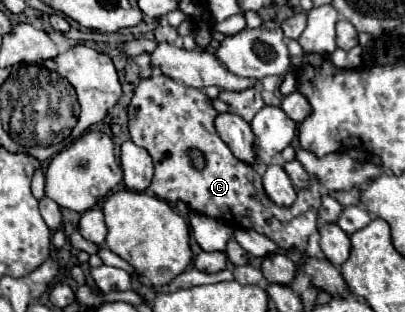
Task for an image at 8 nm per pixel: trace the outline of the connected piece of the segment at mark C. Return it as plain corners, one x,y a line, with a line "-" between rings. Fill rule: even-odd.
151,76
151,78
141,80
141,84
135,88
133,100
129,104
129,134
131,134
131,140
137,146
145,148
149,152
149,156
153,158
155,174
153,174
153,180
149,186
151,192
157,194
157,198
167,200
167,202
183,200
195,212
205,214
209,218
221,218
231,228
239,228
239,226
245,230
253,228
255,232
271,238
283,250
305,252
309,236
317,230
317,210
321,206
319,182
313,178
311,188
301,190
297,194
297,200
293,202
293,206
289,206
289,208
275,206
265,194
261,182
262,177
257,169
251,164
238,160
229,150
229,146
219,138
215,124
213,124
215,116
217,116
217,112
209,106
209,98
197,88
183,86
181,82
167,78
167,76
-
189,148
199,148
205,154
205,168
203,170
197,170
191,164
189,156
187,156

